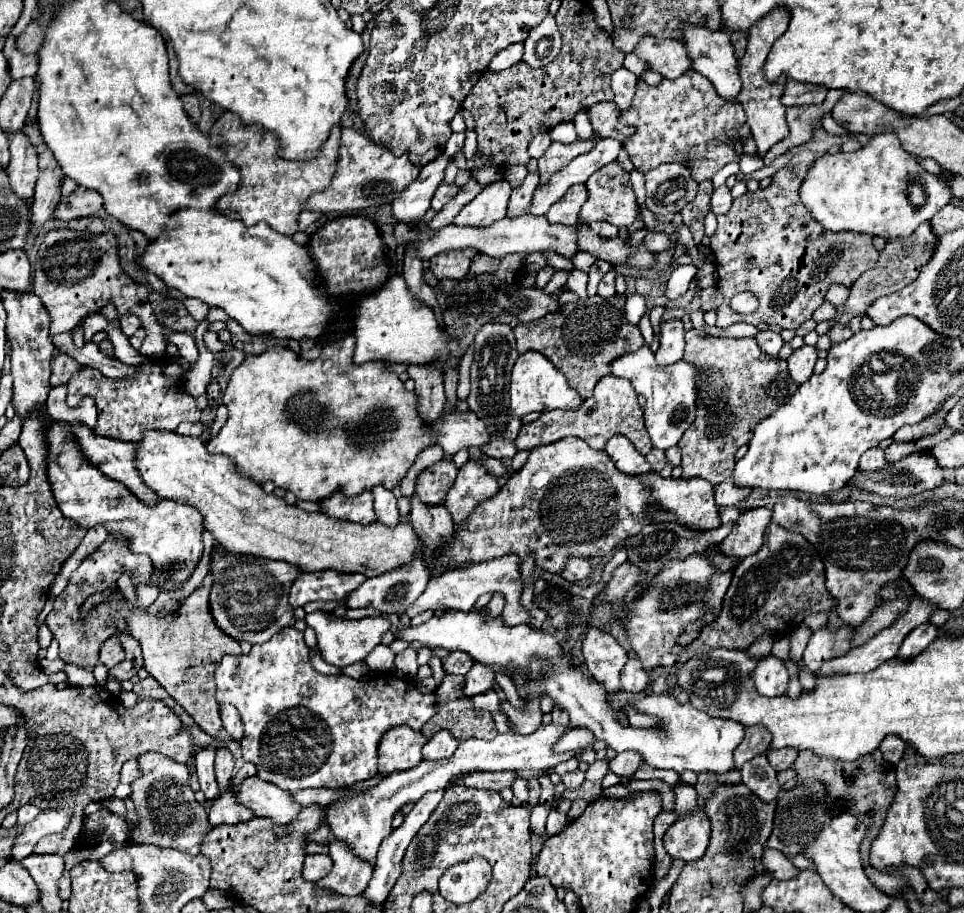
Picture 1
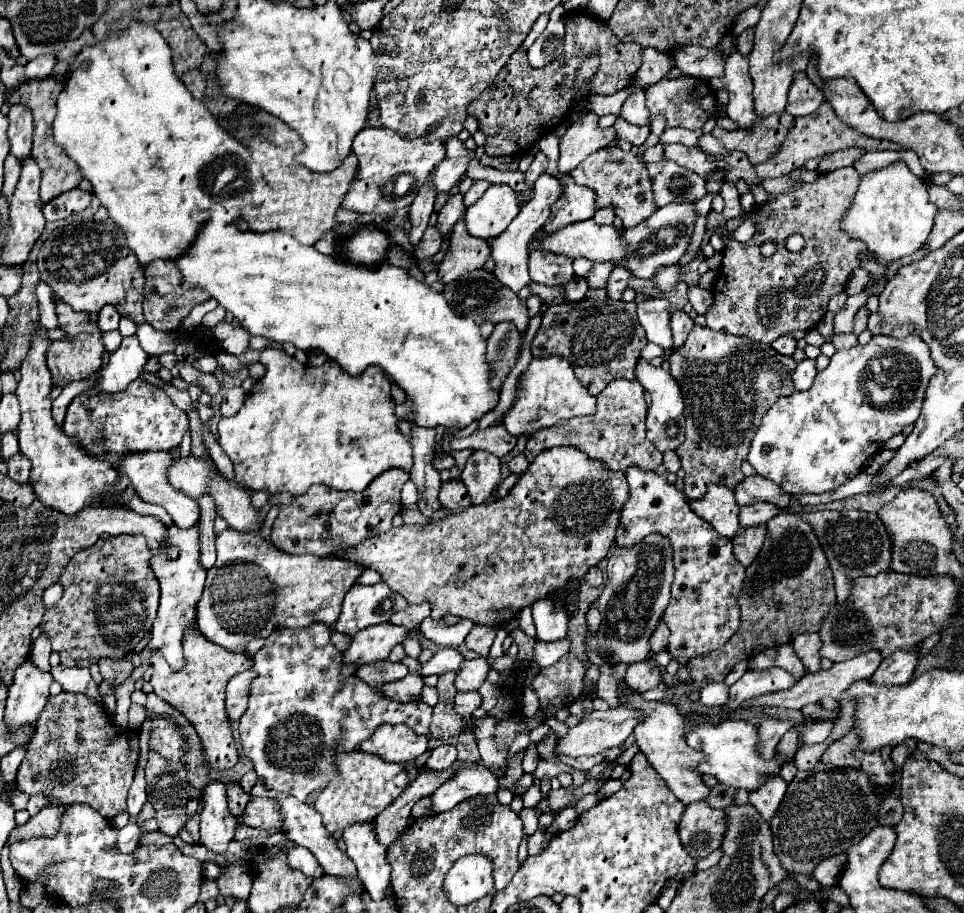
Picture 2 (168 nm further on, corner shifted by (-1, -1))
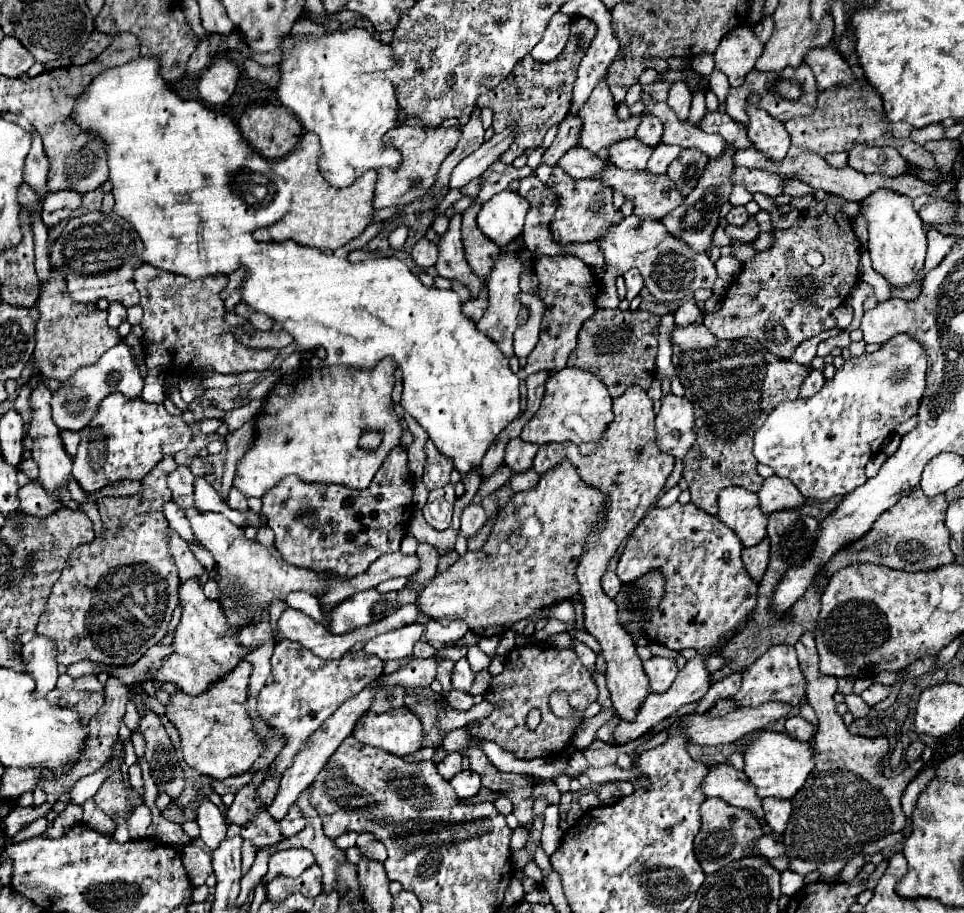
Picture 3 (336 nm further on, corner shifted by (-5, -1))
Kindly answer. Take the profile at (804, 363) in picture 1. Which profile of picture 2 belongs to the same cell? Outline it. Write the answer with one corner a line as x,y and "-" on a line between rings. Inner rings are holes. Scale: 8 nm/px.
803,360
797,364
797,370
793,374
793,384
795,384
795,390
809,390
813,380
815,380
815,360

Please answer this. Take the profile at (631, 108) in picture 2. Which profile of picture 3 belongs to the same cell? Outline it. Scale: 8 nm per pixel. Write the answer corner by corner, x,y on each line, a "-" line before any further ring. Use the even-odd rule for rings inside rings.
649,112
641,114
641,124
637,128
637,138
649,146
657,146
659,138
663,134
663,124
659,124
659,120
655,120
655,116
651,116

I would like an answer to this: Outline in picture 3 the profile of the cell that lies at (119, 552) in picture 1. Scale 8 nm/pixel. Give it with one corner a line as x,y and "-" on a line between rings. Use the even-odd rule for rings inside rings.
165,456
141,481
141,492
97,500
101,520
115,517
148,517
148,520
137,530
119,528
117,534
107,538
100,534
91,544
75,548
69,556
37,624
37,634
55,640
59,664
67,666
79,660
133,664
165,636
177,606
179,576
167,548
167,520
163,514
163,502
171,500
171,492
165,488
167,484
151,478
165,478
173,468
173,456

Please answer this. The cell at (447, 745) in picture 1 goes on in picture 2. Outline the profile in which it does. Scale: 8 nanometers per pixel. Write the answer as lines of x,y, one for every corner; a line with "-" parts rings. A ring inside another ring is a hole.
439,746
433,750
431,758
427,760
427,766
431,770
447,770
457,760
457,748
455,746

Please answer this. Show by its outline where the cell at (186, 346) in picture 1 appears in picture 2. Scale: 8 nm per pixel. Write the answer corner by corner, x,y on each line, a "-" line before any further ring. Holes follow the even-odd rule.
141,322
137,324
137,334
135,334
143,346
143,350
149,356
159,356
165,352
173,352
177,346
177,340
171,332
159,332
151,324

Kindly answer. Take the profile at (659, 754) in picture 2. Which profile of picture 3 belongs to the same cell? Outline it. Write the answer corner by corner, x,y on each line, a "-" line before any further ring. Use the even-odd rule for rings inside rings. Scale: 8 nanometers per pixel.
709,762
707,768
709,772
701,784
701,790
707,798
719,798
731,806
753,812
757,818
763,818
761,798
755,794
755,786
749,784
745,772
719,762

